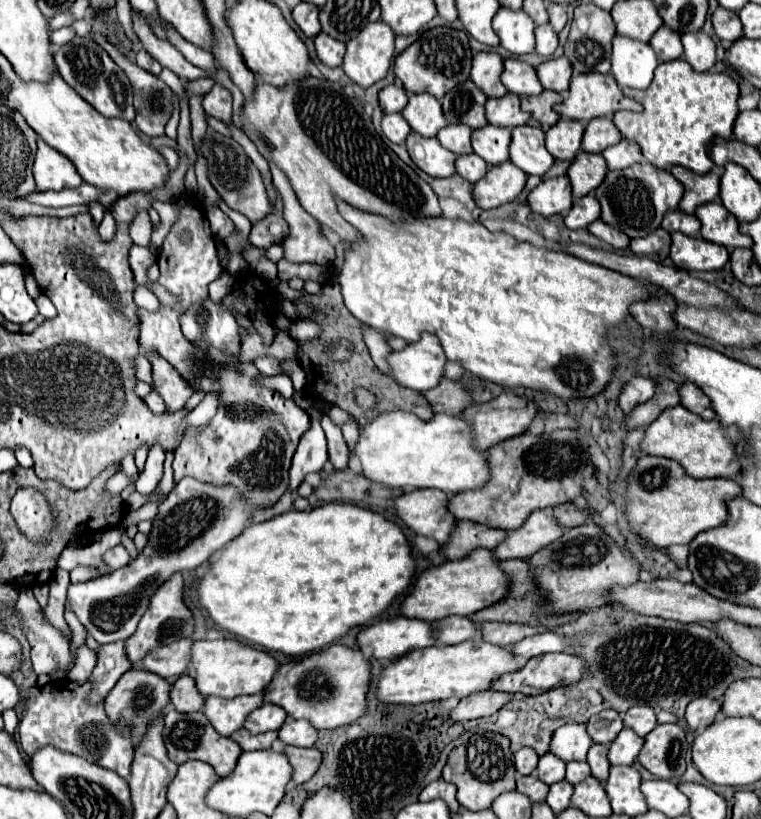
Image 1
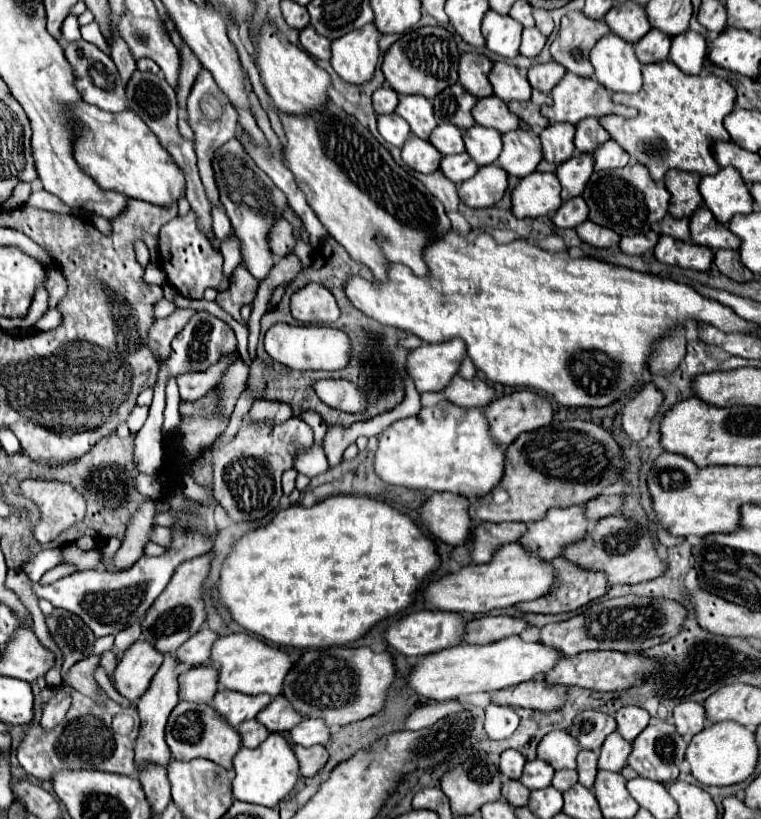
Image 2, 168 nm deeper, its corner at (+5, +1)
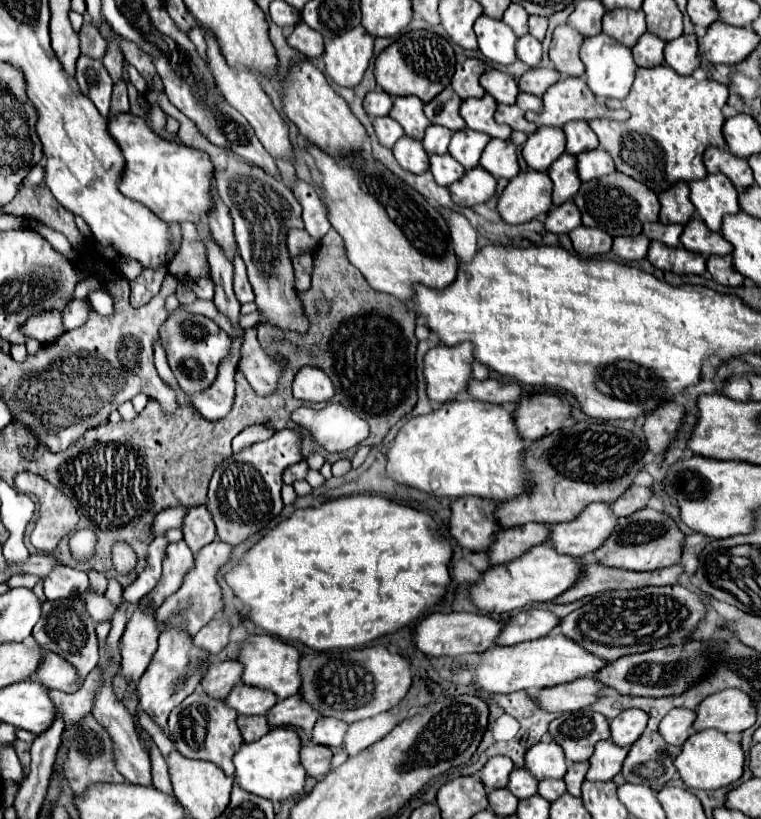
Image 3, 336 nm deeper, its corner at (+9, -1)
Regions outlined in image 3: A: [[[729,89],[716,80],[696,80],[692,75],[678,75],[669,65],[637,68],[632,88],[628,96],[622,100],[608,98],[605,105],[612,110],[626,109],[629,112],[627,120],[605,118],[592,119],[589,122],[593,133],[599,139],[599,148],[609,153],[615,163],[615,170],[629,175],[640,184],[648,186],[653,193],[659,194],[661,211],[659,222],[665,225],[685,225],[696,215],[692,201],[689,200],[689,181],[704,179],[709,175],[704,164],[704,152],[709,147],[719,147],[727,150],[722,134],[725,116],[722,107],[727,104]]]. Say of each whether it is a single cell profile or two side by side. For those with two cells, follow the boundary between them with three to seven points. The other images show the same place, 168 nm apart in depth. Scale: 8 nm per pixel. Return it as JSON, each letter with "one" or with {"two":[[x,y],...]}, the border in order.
{"A":{"two":[[687,183],[684,180],[679,180],[658,193]]}}

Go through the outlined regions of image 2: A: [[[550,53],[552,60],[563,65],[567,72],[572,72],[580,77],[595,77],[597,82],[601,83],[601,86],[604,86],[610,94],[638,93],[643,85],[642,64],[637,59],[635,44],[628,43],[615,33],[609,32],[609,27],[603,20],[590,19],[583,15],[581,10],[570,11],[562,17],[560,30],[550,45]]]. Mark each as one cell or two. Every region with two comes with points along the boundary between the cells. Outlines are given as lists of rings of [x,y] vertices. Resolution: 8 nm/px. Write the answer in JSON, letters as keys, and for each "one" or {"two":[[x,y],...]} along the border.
{"A":{"two":[[608,31],[588,52],[588,62],[591,65],[594,76]]}}

